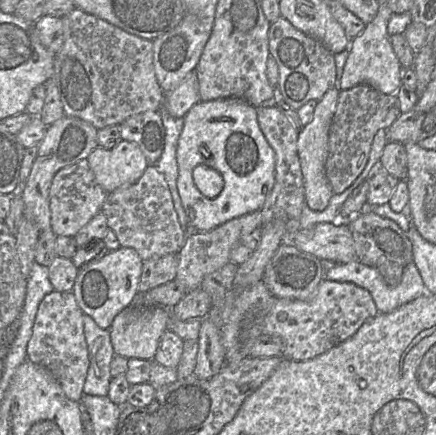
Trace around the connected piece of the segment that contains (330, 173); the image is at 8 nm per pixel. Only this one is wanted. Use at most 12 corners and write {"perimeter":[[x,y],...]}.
{"perimeter":[[340,90],[326,175],[341,194],[375,134],[402,114],[395,94]]}

